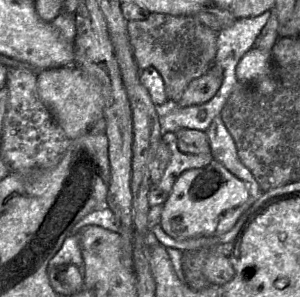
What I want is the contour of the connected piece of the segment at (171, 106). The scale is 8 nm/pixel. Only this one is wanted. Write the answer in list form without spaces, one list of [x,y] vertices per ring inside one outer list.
[[[203,74],[201,77],[193,79],[185,89],[182,98],[178,102],[168,99],[164,104],[157,105],[159,117],[177,109],[203,104],[212,99],[218,92],[222,84],[221,74]]]

